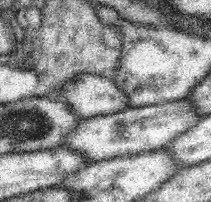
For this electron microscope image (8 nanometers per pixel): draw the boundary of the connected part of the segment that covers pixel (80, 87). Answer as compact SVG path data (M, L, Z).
M81 74L71 83L65 83L64 92L58 98L67 101L81 118L104 116L131 108L127 95L113 78L103 75Z

